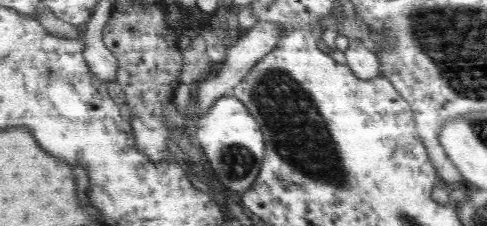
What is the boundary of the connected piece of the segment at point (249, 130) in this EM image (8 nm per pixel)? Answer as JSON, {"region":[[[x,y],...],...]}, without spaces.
{"region":[[[232,93],[218,98],[214,105],[197,120],[197,125],[198,130],[195,135],[207,156],[211,170],[215,172],[217,180],[238,198],[253,186],[264,163],[264,136],[258,122]]]}

